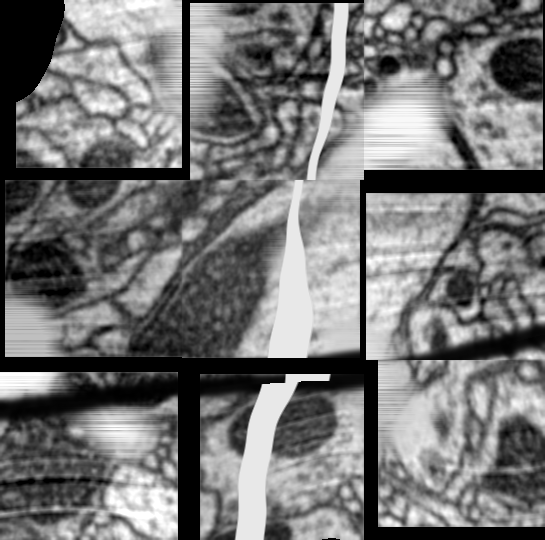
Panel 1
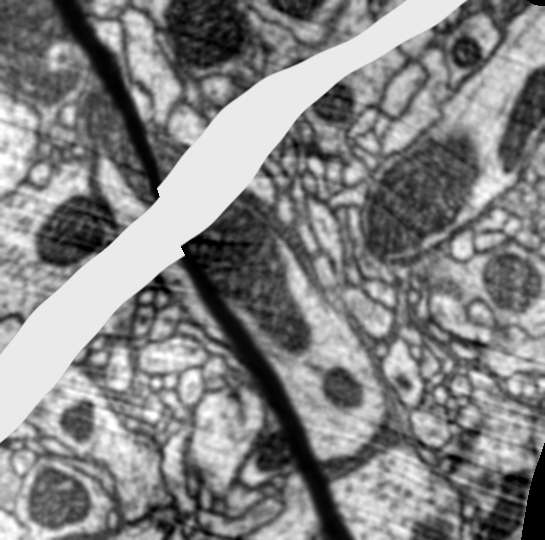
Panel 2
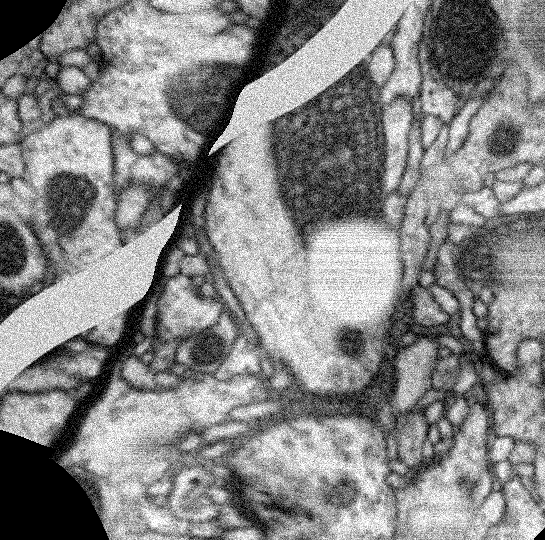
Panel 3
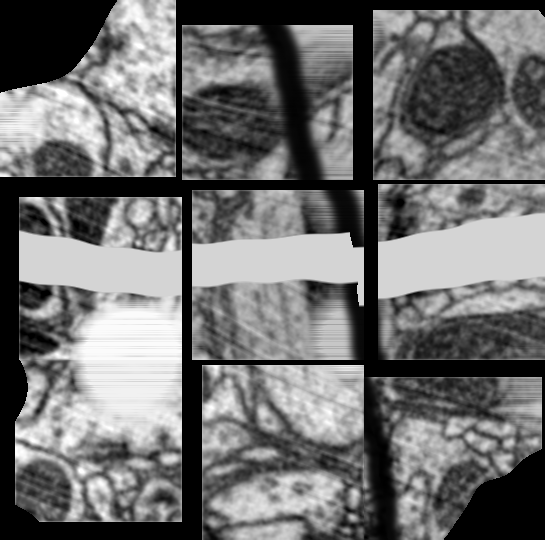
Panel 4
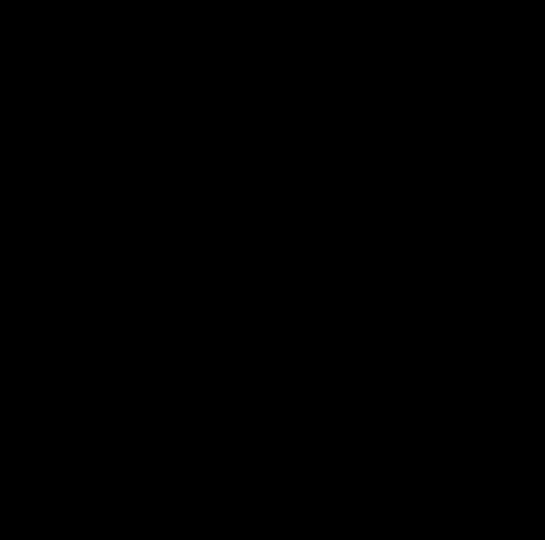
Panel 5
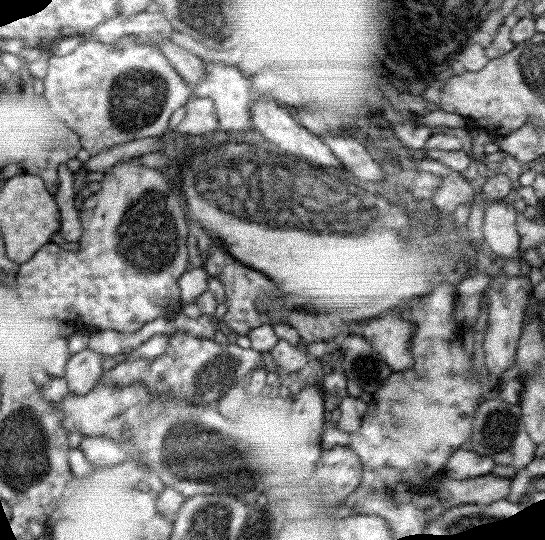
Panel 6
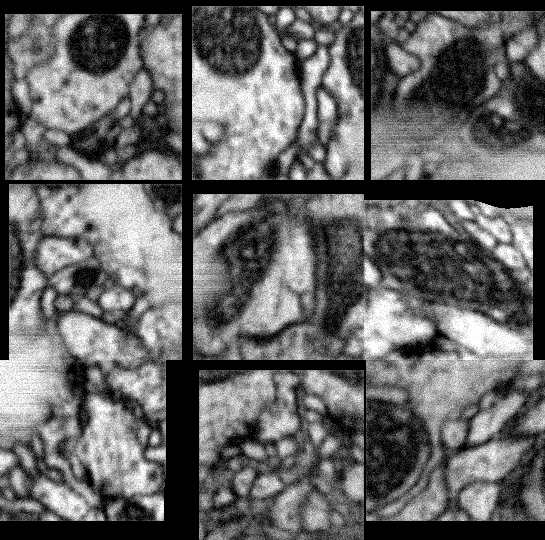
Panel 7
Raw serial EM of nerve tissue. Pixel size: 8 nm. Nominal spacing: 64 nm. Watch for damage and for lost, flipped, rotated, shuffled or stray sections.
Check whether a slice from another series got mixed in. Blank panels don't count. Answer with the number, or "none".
none

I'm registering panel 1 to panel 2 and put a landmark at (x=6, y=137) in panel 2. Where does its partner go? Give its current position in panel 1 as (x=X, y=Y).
(x=138, y=498)

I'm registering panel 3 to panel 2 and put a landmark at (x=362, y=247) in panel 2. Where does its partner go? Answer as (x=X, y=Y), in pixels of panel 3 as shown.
(x=440, y=261)

